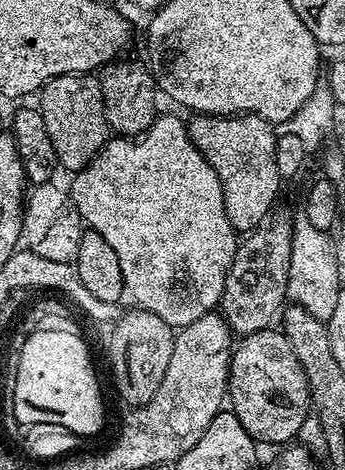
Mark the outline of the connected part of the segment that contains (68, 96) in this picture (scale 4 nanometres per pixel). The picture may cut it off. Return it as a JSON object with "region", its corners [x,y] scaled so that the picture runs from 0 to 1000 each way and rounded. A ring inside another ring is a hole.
{"region":[[[267,155],[171,160],[116,187],[113,211],[110,249],[133,266],[133,283],[145,283],[165,349],[183,362],[188,355],[197,368],[235,364],[310,309],[319,294],[287,166]]]}

